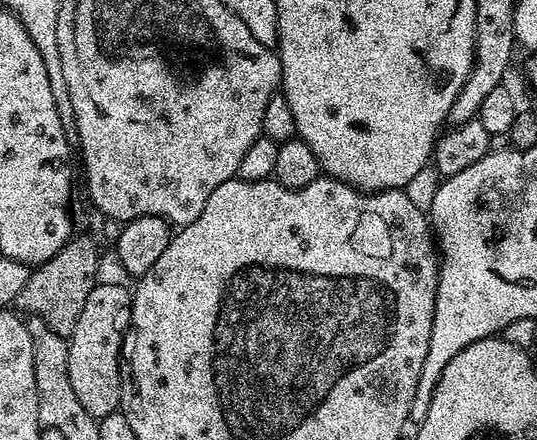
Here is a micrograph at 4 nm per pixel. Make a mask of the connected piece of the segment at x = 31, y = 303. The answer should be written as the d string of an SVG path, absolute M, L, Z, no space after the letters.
M75 233L63 250L31 273L28 284L24 284L18 297L17 309L23 315L42 318L52 332L69 339L72 328L76 328L76 320L80 320L84 300L88 300L88 292L92 292L99 278L97 244L86 234Z

